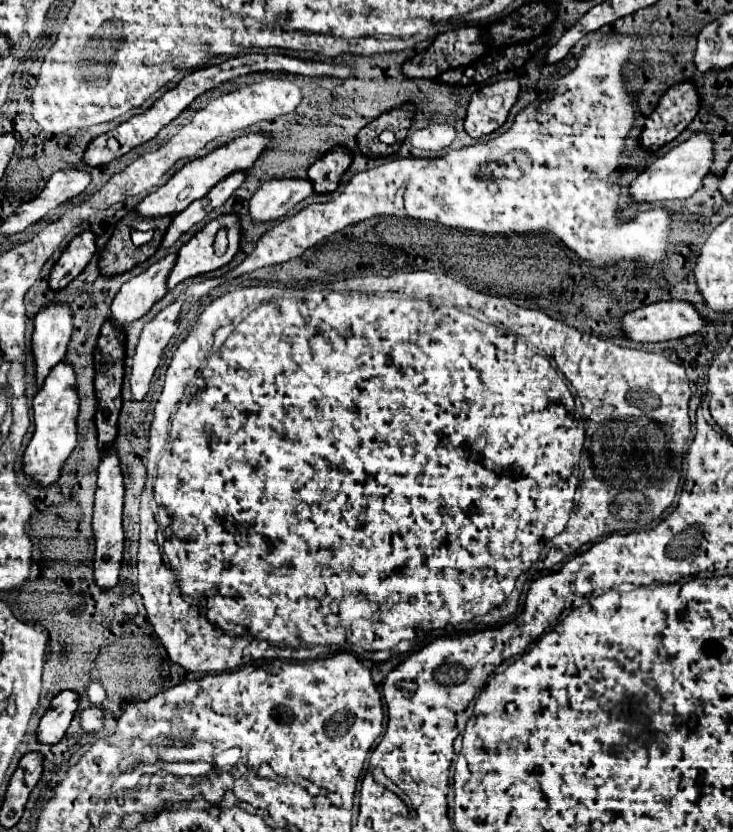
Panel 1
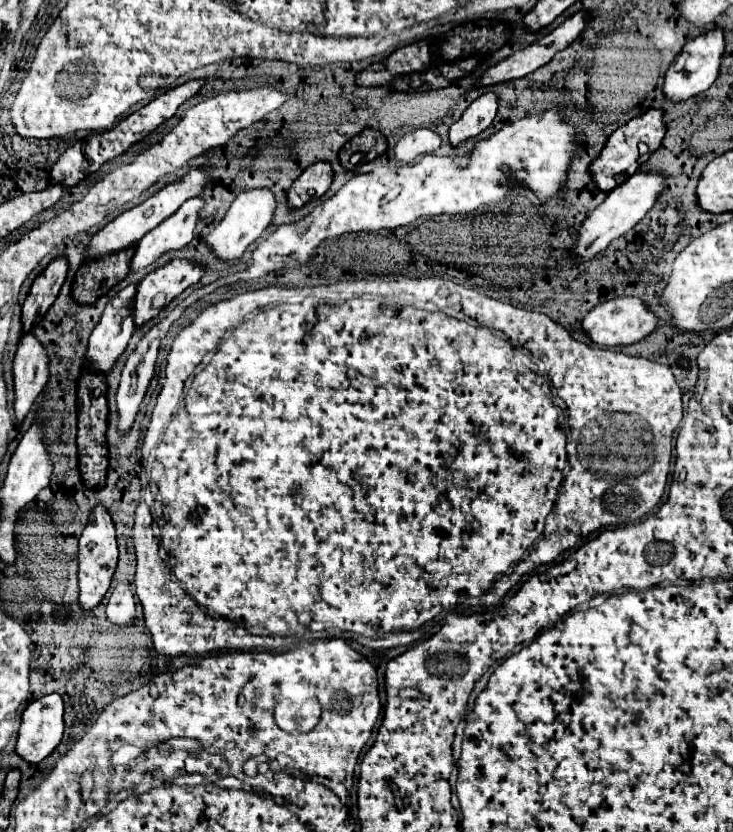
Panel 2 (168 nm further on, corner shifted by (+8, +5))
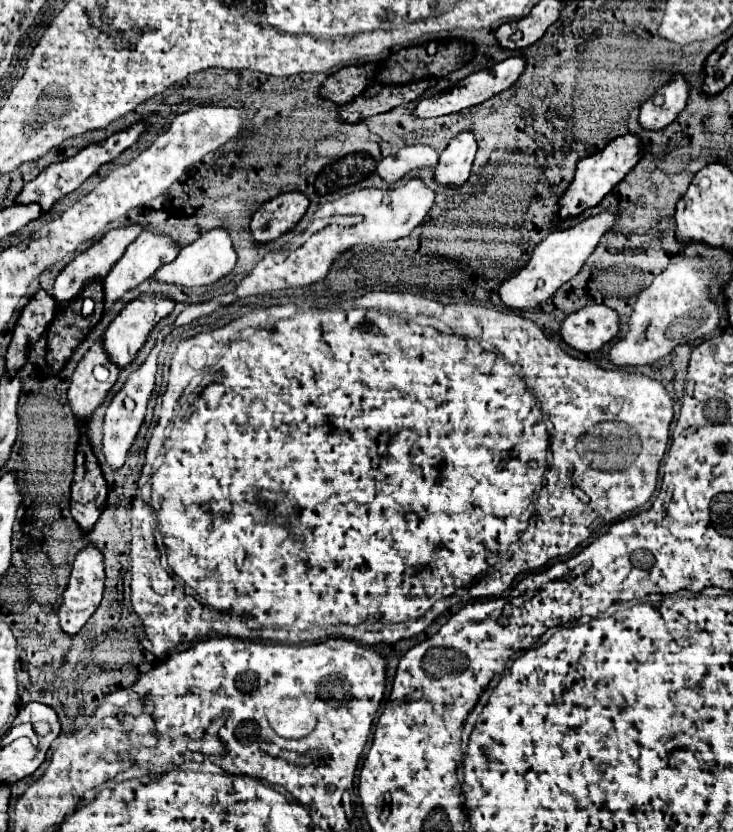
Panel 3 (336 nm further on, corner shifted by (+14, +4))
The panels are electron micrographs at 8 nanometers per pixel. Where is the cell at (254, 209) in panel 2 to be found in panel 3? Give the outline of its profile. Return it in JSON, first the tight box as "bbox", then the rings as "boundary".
{"bbox":[155,228,237,286],"boundary":[[[213,228],[207,234],[203,234],[199,240],[187,244],[173,262],[161,266],[155,278],[161,282],[183,284],[183,286],[205,286],[229,274],[235,266],[235,260],[237,260],[237,254],[231,244],[231,232],[227,228]]]}

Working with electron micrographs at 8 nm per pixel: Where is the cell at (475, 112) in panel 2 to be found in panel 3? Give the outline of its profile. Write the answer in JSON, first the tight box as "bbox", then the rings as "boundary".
{"bbox":[435,130,477,184],"boundary":[[[471,130],[459,132],[441,152],[435,168],[435,180],[441,184],[463,184],[471,174],[471,164],[477,152],[477,140]]]}

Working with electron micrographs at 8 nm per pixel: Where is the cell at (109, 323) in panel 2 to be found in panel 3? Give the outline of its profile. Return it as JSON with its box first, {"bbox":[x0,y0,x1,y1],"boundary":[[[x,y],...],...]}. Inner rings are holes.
{"bbox":[67,338,119,420],"boundary":[[[101,338],[93,344],[93,348],[87,350],[71,378],[67,398],[75,418],[89,420],[95,408],[105,400],[105,394],[115,384],[117,376],[119,366],[109,360],[109,354],[105,352]],[[97,366],[103,366],[103,376],[95,376]]]}

